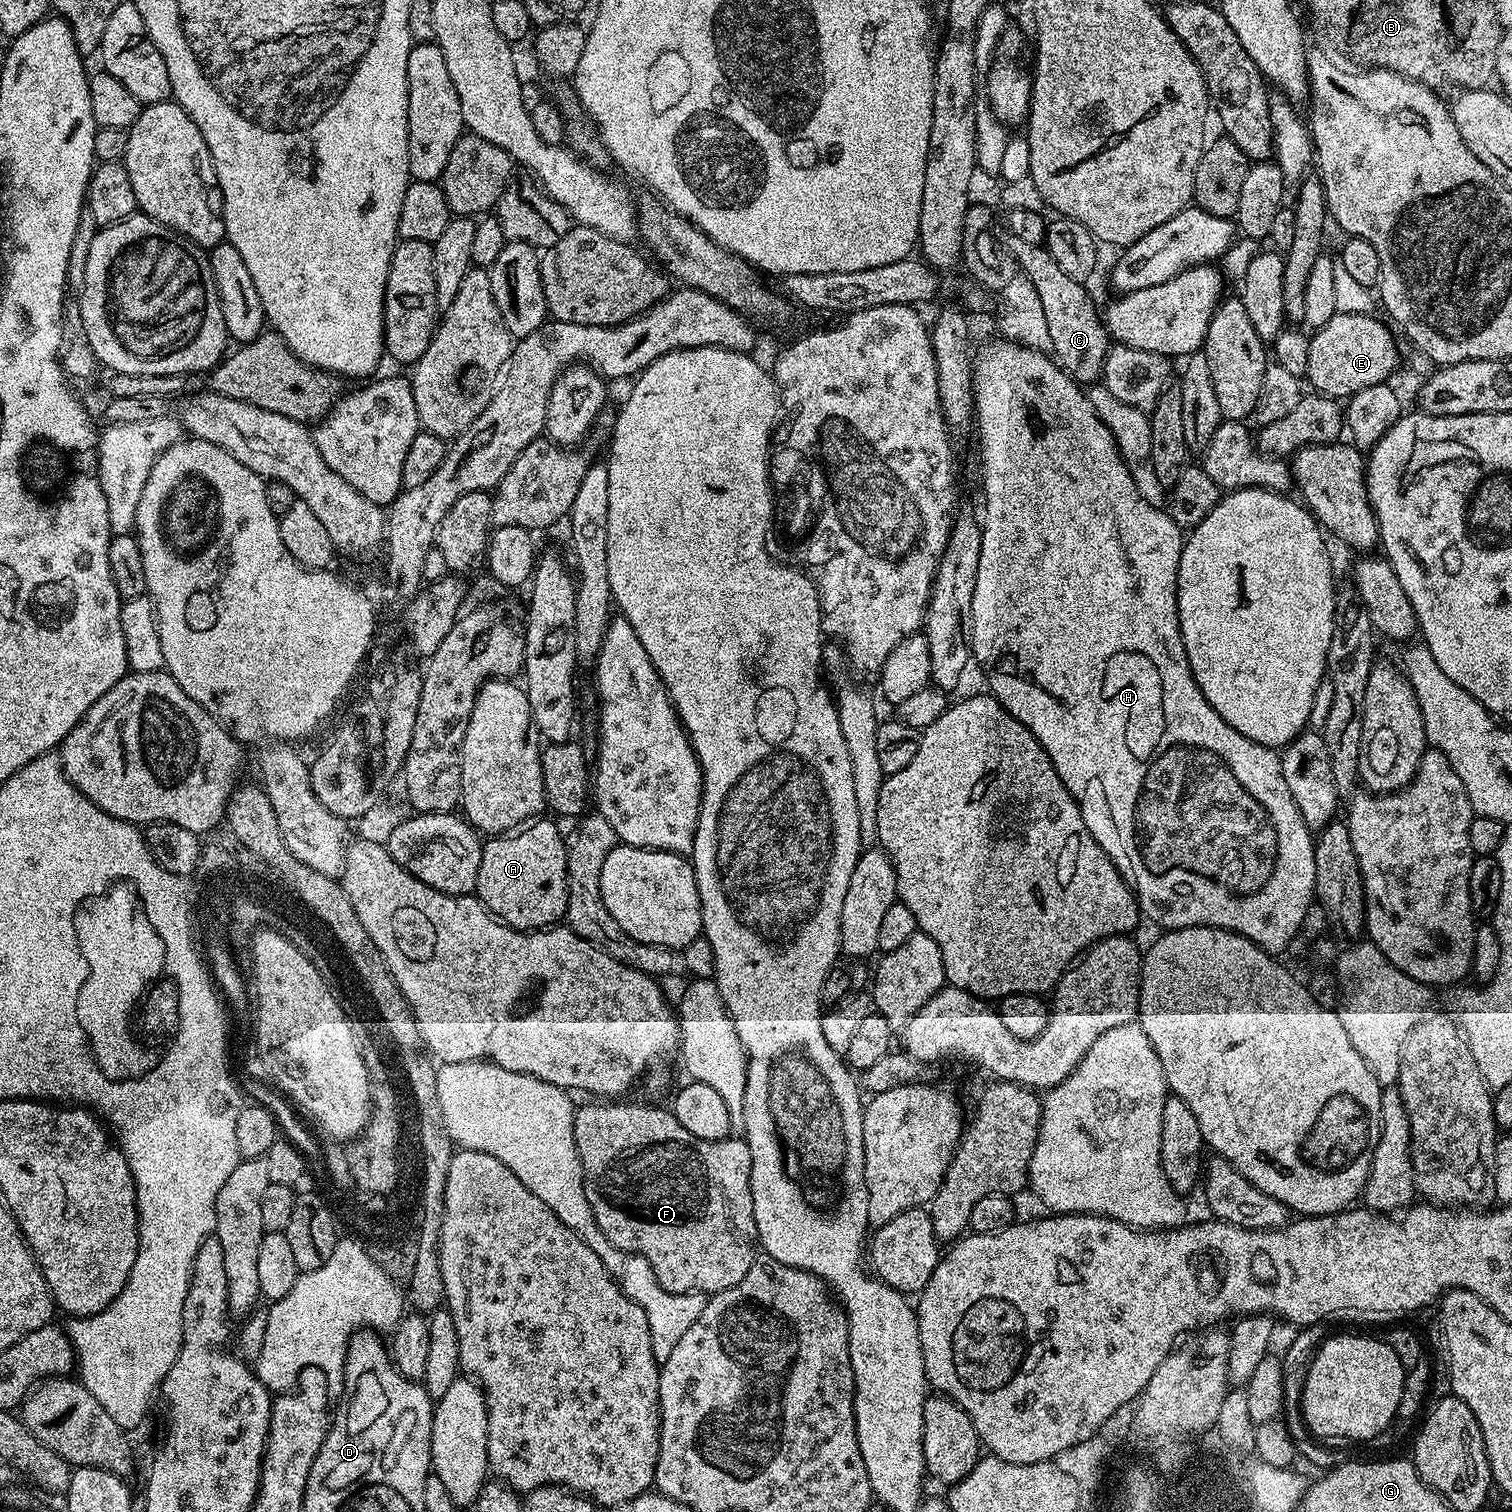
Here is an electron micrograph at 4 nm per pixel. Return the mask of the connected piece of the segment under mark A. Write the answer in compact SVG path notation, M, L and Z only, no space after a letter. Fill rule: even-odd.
M545 818L533 819L527 826L513 831L511 834L493 835L491 838L483 841L480 850L480 865L478 866L478 882L476 883L475 895L478 897L480 903L483 904L497 920L507 924L510 928L519 928L522 932L530 932L559 925L561 921L565 919L568 910L568 867L566 866L566 850L564 849L566 836L563 831L560 833L550 821L544 819Z

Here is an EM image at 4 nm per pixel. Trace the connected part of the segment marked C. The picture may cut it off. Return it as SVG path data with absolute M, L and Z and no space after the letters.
M1007 230L999 231L997 236L1000 244L1016 259L1021 273L1032 280L1038 292L1048 322L1048 333L1053 346L1052 354L1057 363L1077 383L1090 384L1097 381L1103 373L1105 356L1112 342L1099 309L1096 310L1085 290L1087 287L1081 281L1063 273L1047 247L1024 242L1022 238Z

